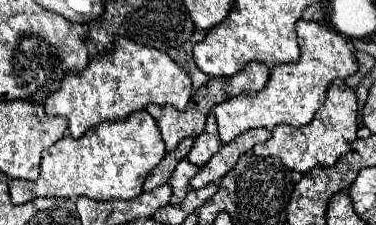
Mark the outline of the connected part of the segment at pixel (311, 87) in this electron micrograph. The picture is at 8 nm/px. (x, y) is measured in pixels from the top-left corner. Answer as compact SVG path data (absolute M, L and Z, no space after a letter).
M299 20L297 36L301 46L301 60L297 64L277 64L271 70L269 84L261 92L235 96L213 108L219 126L219 138L223 144L253 128L273 130L279 124L301 128L309 124L315 118L315 112L323 106L331 82L345 80L347 76L357 72L357 58L347 48L347 40L339 32L317 22Z

